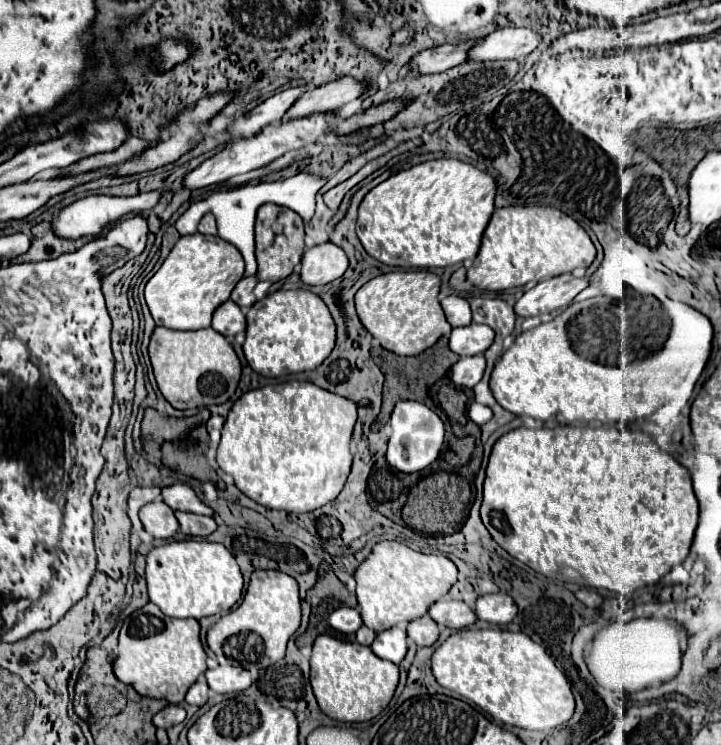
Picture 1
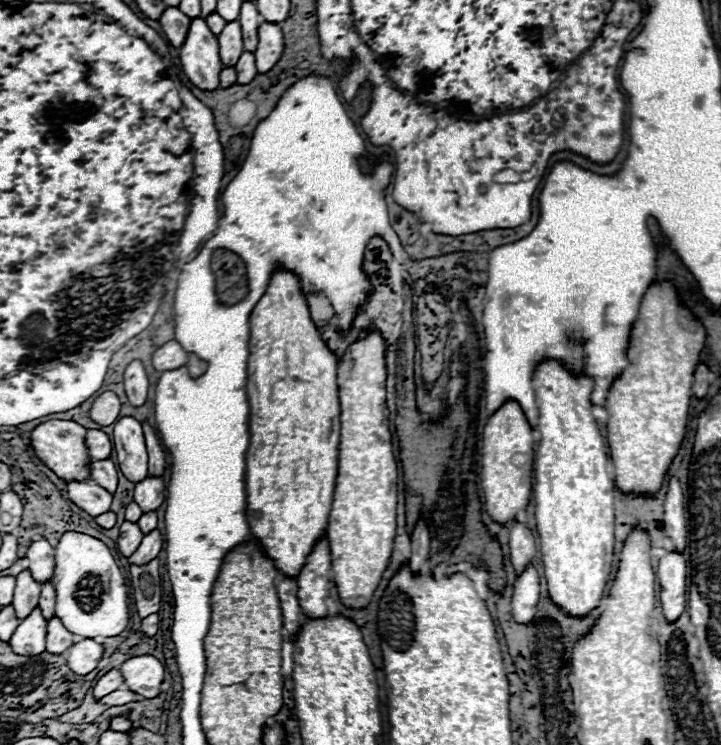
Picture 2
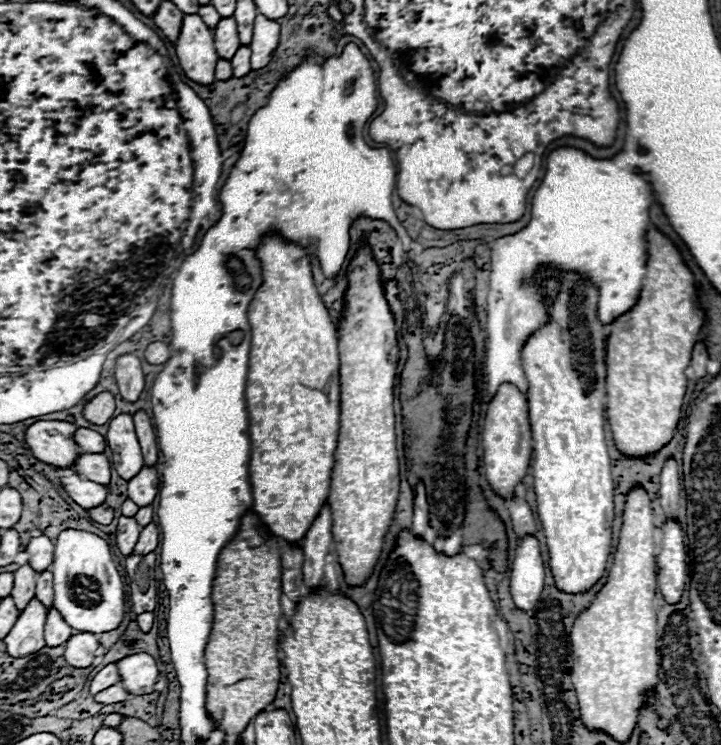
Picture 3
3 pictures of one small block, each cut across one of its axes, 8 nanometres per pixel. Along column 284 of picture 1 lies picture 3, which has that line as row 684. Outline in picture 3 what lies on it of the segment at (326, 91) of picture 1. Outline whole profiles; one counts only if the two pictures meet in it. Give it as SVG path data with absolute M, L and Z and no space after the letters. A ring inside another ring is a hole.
M120 682L114 684L114 686L110 686L110 688L106 688L106 690L102 690L102 692L98 692L94 696L94 700L102 702L102 704L116 704L116 702L124 702L128 698L130 698L130 694L122 688Z

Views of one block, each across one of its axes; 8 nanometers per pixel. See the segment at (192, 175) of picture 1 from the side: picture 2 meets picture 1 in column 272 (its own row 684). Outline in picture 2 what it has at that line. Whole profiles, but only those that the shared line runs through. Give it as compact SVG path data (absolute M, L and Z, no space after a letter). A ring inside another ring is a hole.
M144 654L126 660L122 666L124 686L140 694L142 698L154 698L160 694L160 684L164 680L164 668L158 658Z

